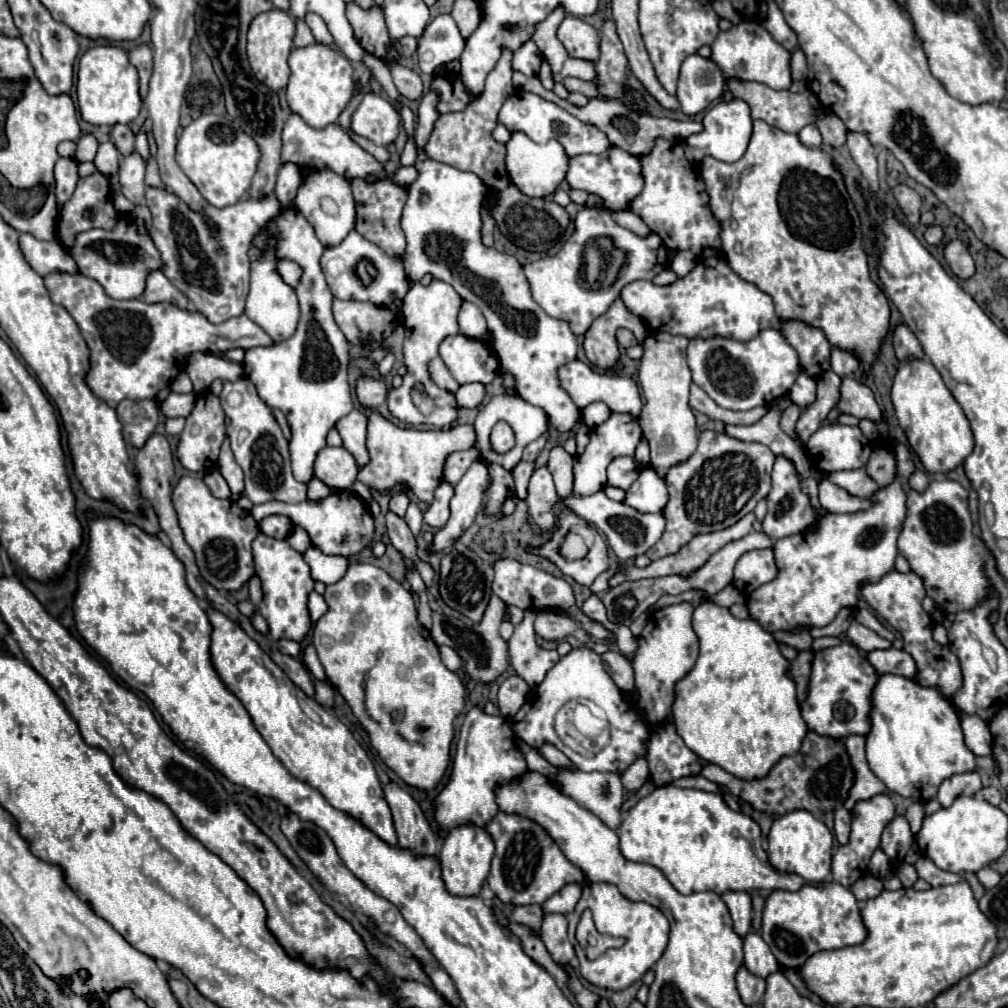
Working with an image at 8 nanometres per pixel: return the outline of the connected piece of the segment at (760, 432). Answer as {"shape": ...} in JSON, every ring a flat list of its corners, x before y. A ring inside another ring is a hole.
{"shape":[[788,396,778,398,778,400,774,400,774,402,770,404,768,412,766,412,756,424,752,424,752,426,726,426,726,434,728,434,728,436,734,436,734,438,738,438,738,440,746,440,746,442,760,442,760,444,766,444,776,456,788,458,788,460,794,464,794,468,796,468,796,474,798,474,802,492,804,492,804,494,808,496,808,500,810,500,810,506,812,506,812,510,814,510,814,514,816,514,816,526,818,526,820,516,822,516,822,506,820,506,820,502,818,502,818,488,816,488,816,486,818,486,818,480,816,480,816,476,814,476,814,472,812,472,812,462,810,462,810,458,806,456,804,448,800,448,800,446,780,428,780,416,782,416,782,412,784,412,790,404,792,404,792,402,790,402]]}

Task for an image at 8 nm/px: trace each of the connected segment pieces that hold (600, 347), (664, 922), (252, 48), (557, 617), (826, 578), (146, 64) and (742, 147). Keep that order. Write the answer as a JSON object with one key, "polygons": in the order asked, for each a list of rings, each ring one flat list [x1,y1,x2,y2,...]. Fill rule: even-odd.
{"polygons":[[[620,298,608,308,608,312,598,316,584,334,584,352,594,366,610,370,618,364,620,360,616,340,618,328,632,328,632,332,644,332,642,320,632,312,628,312,628,308]],[[606,882,588,884,582,892,582,898,580,898,576,910,574,910,574,918,570,918,570,940,574,940,572,924,576,924,576,920,584,908,592,910,594,924,596,924,600,934,624,936,626,938,626,944,622,948,608,950,602,956,598,956,596,960,588,960,584,950,576,944,576,956,580,960,580,974,590,984,600,986,600,988,610,988,610,990,624,990,632,982,640,980,644,976,644,972,660,960,660,956,668,944,670,924,668,924,668,918,658,908,654,908,646,902,628,900,626,896,620,894,620,890,614,884,606,884]],[[270,10,266,14,260,14,254,18,248,30,248,58,252,72,256,78,266,84,272,90,282,90,288,86,290,80,290,66,288,66,288,56,292,50,292,38,294,38,294,20,290,14,282,10]],[[544,612,536,616,534,622,534,630,540,638,546,640,562,640,566,636,576,636,580,642,584,642,588,648,592,648,598,654,604,654,610,650,610,646,606,642,592,642,590,636,586,634,586,630,582,630,580,626,574,624,574,620,570,620,564,612]],[[890,444,890,446,894,452,894,458,896,458,896,476,888,486,880,488,874,496,870,496,870,502,872,502,870,508,852,512,852,514,824,514,824,518,820,522,820,532,814,528,808,528,800,534,776,540,772,550,774,550,776,566,780,568,780,574,776,576,776,580,754,590,748,596,747,602,752,620,756,620,766,632,790,630,796,626,804,626,804,628,826,626,836,618,836,614,842,606,848,606,848,608,856,606,858,586,862,582,876,582,878,578,882,578,882,574,886,574,894,568,894,558,898,554,896,542,898,542,898,536,902,532,902,524,906,518,906,498,908,498,908,490,910,490,908,480,914,474,916,466,914,466,908,446,904,446,904,444]],[[140,44,130,50,130,62,136,66,140,76,140,94,146,94,146,86,152,75,153,58,152,50,148,44]],[[720,100,718,104,714,104,702,118,702,126,704,130,698,134,692,134,684,140,684,150,686,150,686,158,698,166,702,162,704,156,714,156,722,162,736,162,738,158,744,156,750,134,752,134,752,118,750,118,750,108,746,106,746,102,742,100,730,100,724,102]]]}

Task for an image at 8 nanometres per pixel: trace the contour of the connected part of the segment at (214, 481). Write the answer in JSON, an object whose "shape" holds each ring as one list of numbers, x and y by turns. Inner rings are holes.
{"shape":[[218,470,206,472,204,482,206,482,206,486,210,488,210,492,212,492,216,498,230,498,230,488,228,488,226,480,222,478,222,474,220,474]]}

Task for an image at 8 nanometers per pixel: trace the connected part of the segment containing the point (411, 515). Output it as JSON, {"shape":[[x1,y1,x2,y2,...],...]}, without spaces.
{"shape":[[410,504,410,506,408,506,404,520,406,520,408,528,410,528,414,534,420,534,422,524,424,524,424,518,422,518,422,512,420,512,420,508,418,508,416,504]]}

